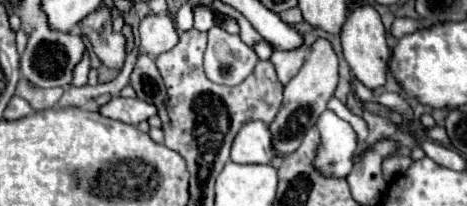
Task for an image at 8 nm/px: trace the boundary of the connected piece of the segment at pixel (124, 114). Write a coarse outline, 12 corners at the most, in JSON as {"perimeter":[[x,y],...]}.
{"perimeter":[[111,98],[101,116],[137,126],[157,108],[139,98]]}

